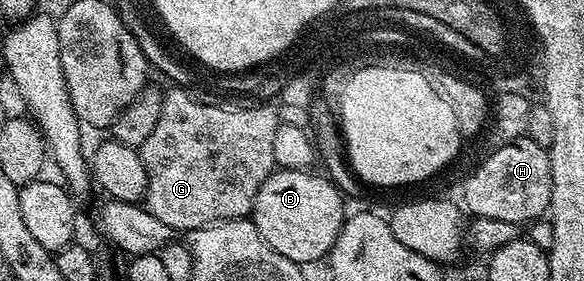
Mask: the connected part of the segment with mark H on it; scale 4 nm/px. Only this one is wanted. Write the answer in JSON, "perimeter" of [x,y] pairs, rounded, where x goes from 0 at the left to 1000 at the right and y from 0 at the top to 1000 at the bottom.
{"perimeter":[[[913,498],[889,505],[856,534],[812,637],[807,633],[800,665],[798,758],[817,776],[908,797],[942,751],[945,683],[943,577],[937,534],[926,512],[913,512]]]}

